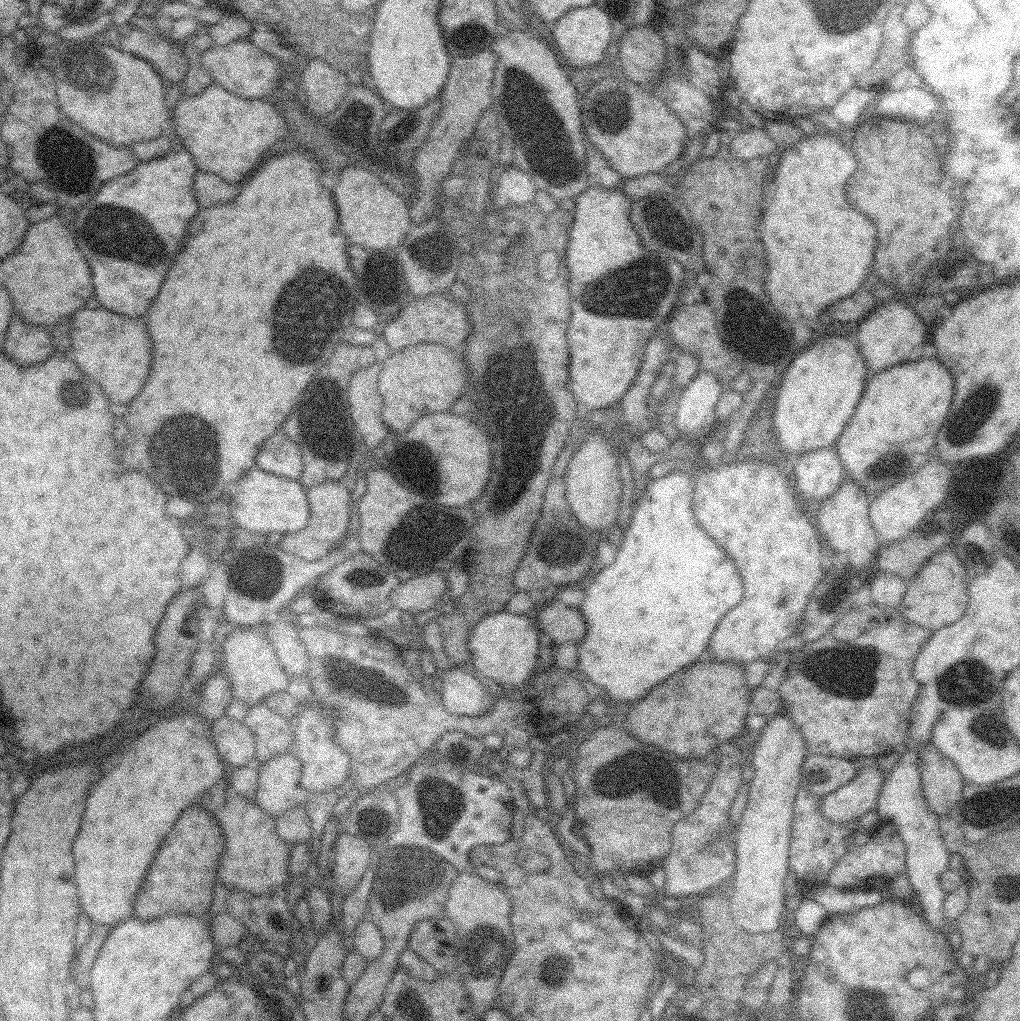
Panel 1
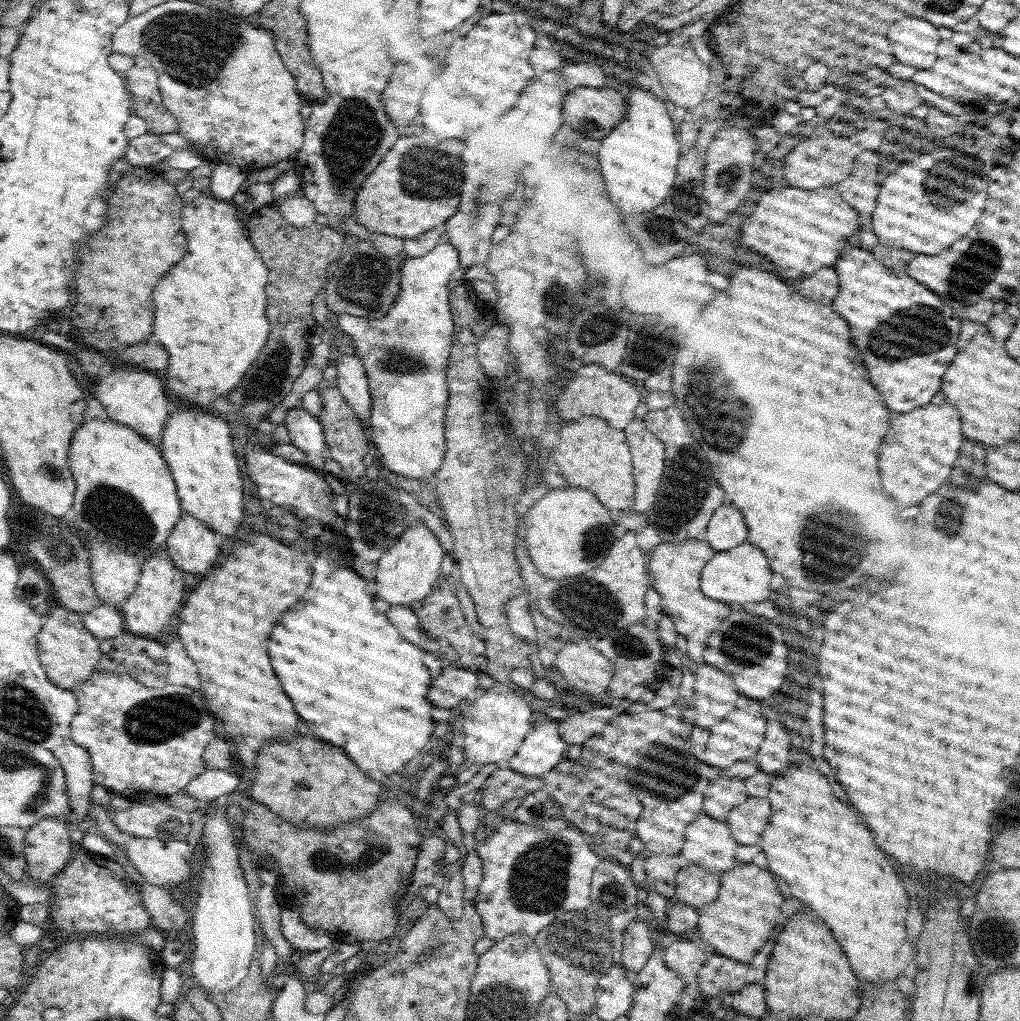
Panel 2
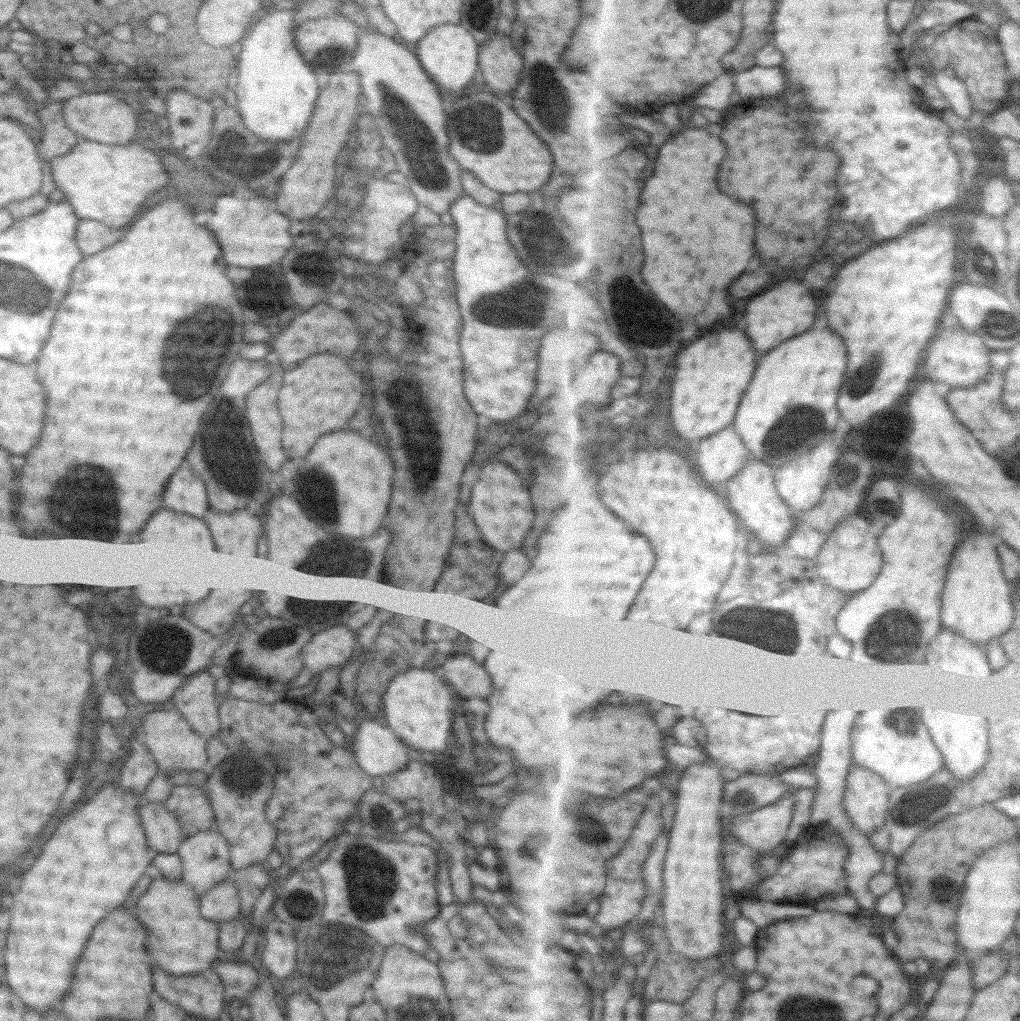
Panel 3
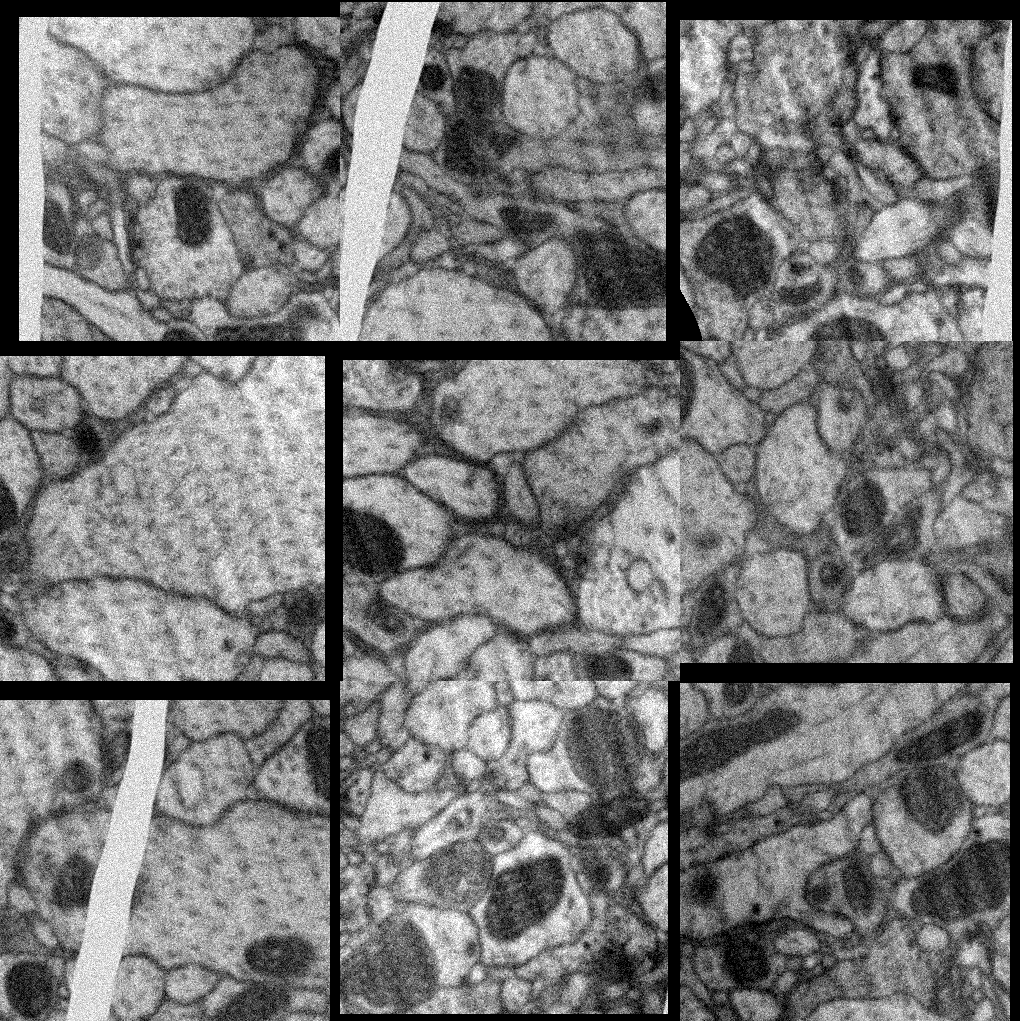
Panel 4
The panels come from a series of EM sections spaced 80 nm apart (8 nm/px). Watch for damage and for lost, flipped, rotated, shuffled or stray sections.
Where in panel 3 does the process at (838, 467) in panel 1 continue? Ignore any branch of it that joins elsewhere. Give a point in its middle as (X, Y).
(722, 456)

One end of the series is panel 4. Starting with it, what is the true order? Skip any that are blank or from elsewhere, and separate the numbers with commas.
4, 2, 3, 1

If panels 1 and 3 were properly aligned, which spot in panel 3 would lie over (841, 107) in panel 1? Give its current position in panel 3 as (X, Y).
(711, 92)

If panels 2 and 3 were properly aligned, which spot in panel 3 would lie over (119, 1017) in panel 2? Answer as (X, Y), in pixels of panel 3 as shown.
(799, 986)

